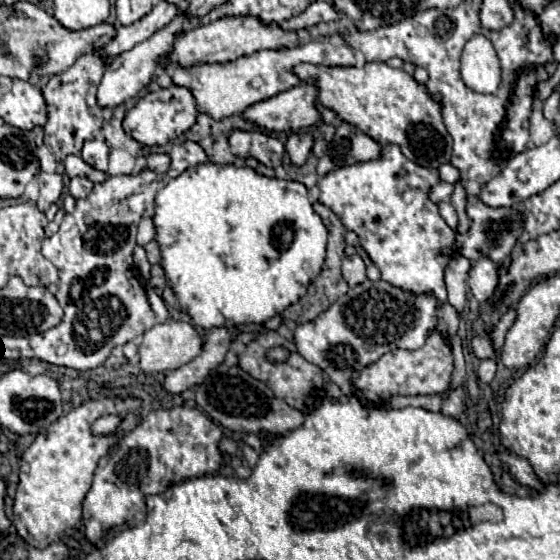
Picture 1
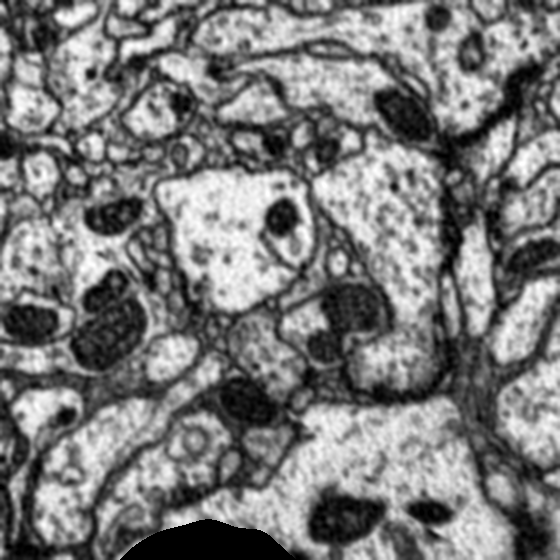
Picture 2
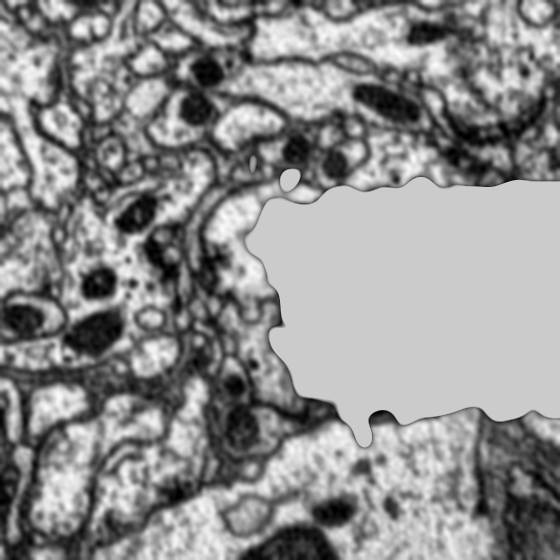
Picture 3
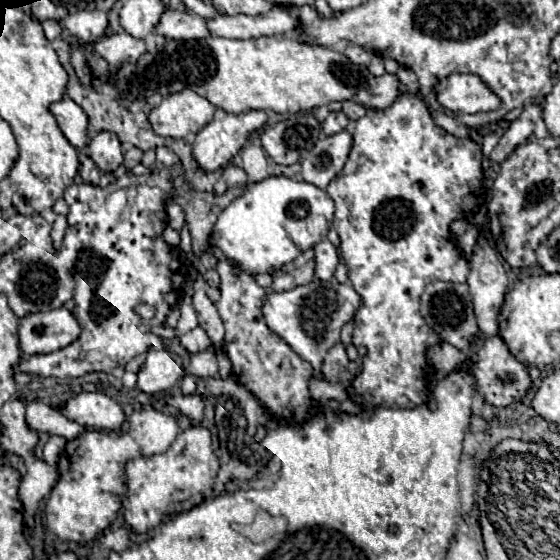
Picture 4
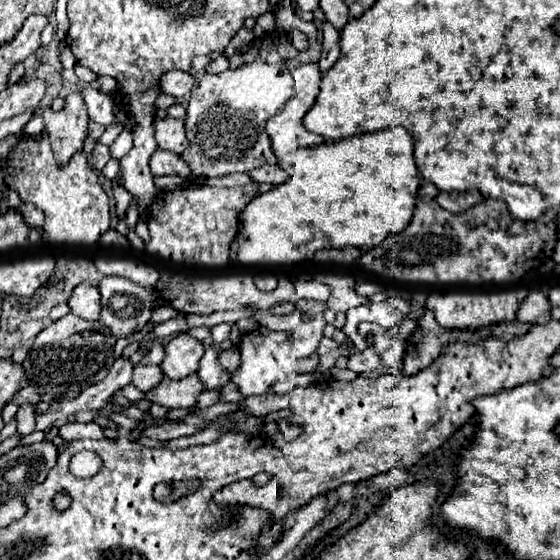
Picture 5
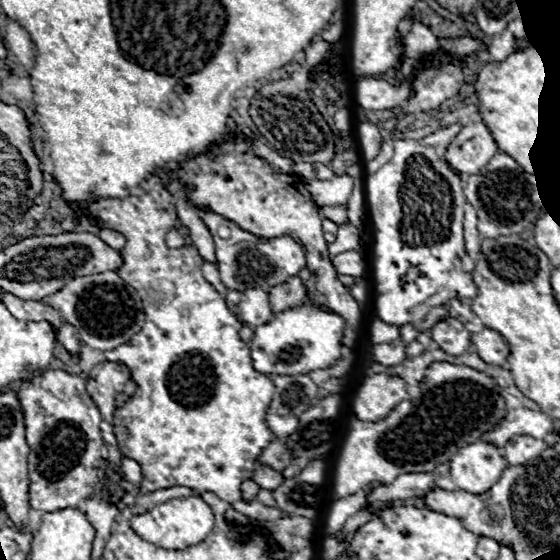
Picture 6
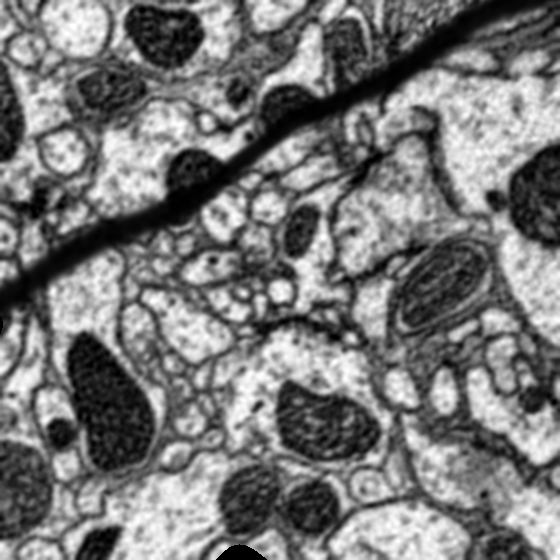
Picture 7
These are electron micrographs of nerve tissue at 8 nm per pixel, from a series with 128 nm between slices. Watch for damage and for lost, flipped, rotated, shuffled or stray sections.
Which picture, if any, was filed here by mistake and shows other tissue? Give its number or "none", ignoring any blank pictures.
5

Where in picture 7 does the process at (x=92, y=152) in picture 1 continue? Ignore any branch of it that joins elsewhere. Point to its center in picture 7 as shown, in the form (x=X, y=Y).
(x=190, y=421)

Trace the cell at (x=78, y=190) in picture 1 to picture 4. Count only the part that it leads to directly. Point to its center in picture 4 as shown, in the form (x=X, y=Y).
(x=91, y=174)

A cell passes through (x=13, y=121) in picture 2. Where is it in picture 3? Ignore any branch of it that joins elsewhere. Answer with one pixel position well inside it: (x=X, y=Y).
(x=62, y=123)

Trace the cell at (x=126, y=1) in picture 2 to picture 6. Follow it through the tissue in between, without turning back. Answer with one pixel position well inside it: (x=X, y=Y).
(x=476, y=465)

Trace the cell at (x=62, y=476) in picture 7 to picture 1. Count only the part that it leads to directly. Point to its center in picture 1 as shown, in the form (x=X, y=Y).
(x=76, y=7)

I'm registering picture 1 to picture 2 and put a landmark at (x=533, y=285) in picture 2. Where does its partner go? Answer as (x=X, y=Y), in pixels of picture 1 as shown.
(x=544, y=293)

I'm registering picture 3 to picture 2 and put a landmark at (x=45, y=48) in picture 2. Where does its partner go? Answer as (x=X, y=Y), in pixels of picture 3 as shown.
(x=56, y=56)

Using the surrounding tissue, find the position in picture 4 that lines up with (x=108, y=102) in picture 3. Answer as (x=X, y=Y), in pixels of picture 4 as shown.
(x=97, y=94)

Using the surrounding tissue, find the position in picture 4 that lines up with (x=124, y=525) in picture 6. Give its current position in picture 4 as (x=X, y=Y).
(x=509, y=102)

